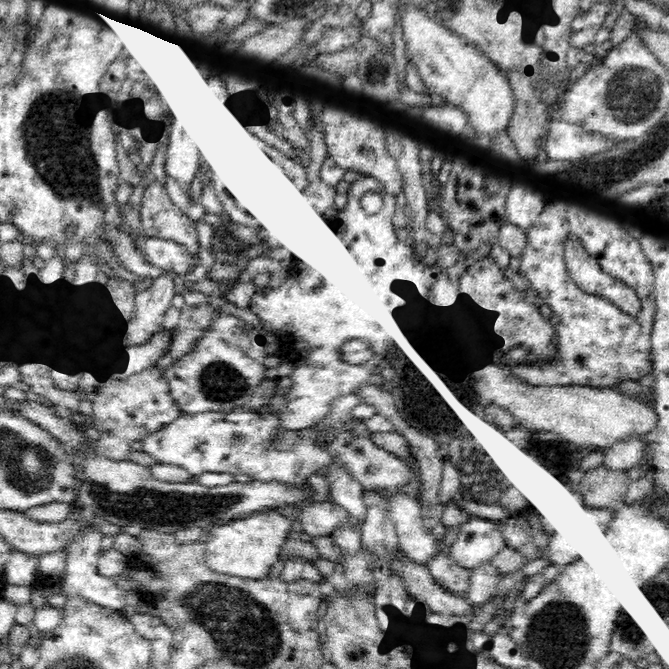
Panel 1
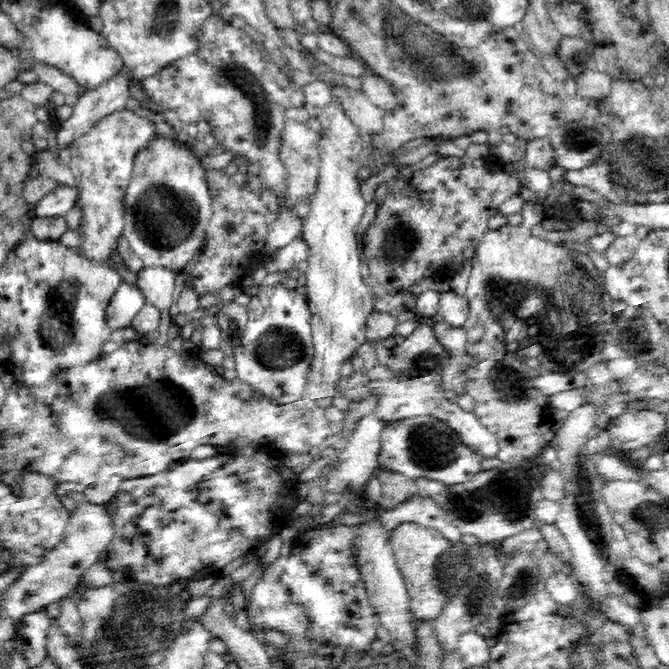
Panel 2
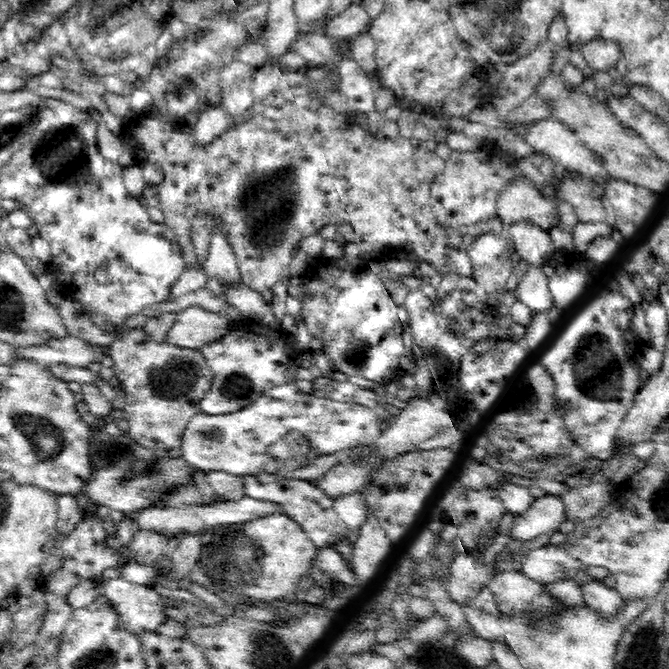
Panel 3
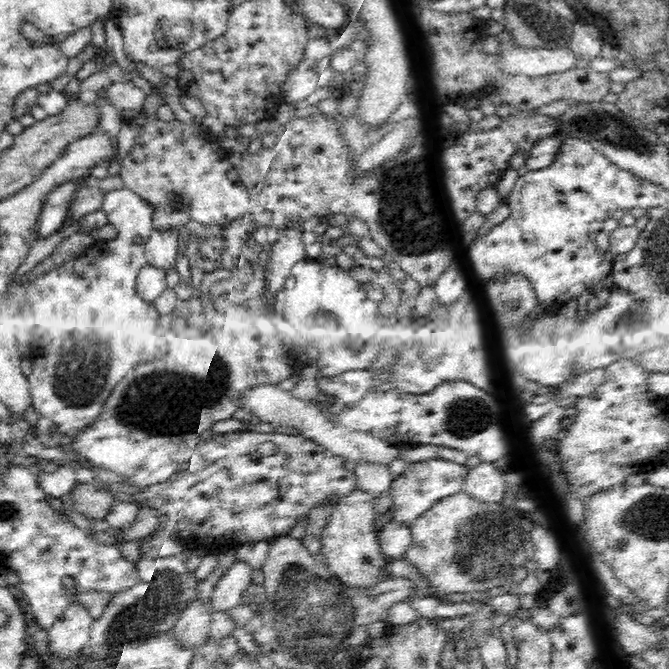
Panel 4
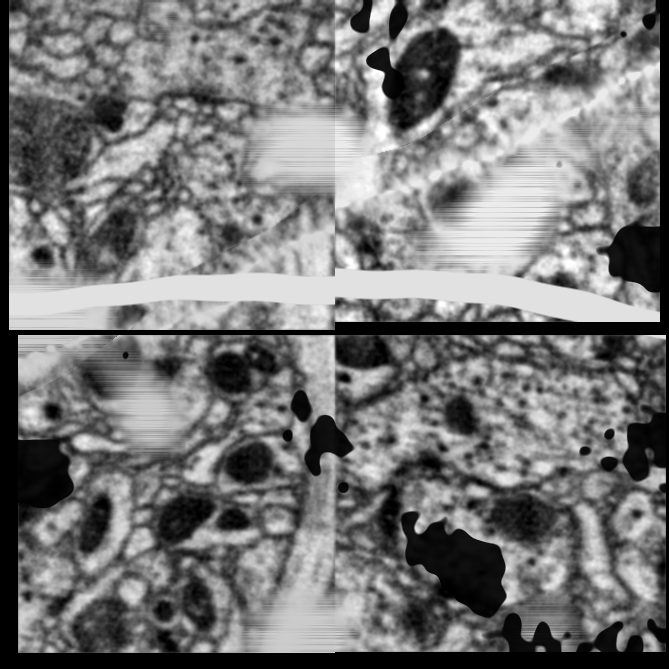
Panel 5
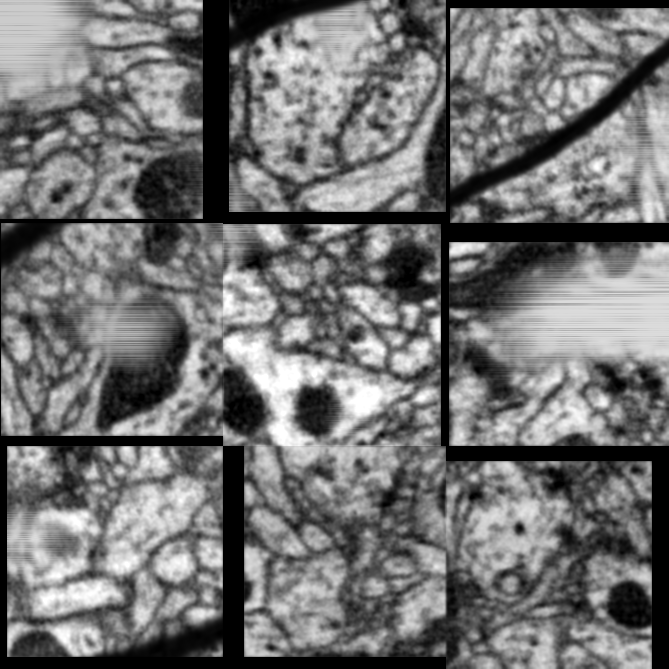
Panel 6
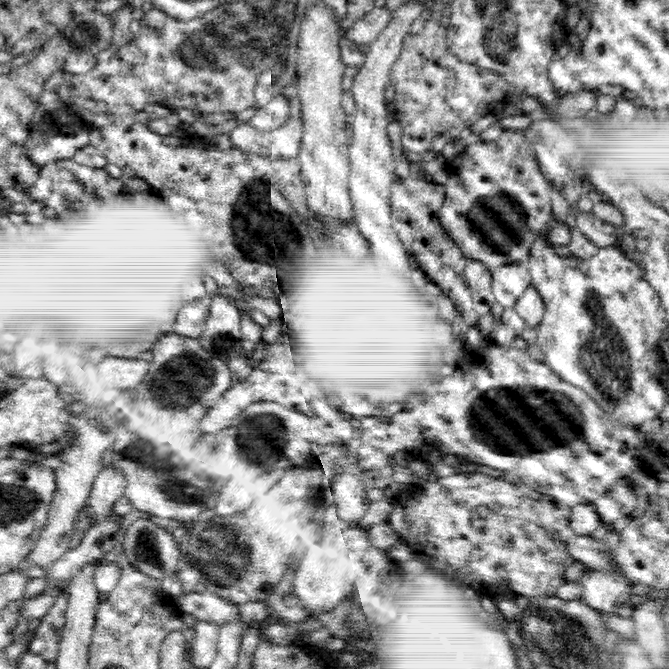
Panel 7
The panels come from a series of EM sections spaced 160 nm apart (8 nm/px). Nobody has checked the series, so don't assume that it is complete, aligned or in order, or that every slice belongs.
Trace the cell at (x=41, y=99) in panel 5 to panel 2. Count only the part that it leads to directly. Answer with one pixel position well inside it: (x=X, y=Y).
(x=668, y=145)

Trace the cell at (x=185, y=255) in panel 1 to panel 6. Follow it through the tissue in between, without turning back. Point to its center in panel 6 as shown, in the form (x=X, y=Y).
(x=162, y=359)

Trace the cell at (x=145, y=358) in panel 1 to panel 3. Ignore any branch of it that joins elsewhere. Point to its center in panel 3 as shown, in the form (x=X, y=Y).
(x=194, y=327)

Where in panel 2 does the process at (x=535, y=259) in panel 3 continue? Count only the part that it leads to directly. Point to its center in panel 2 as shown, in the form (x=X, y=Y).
(x=157, y=284)

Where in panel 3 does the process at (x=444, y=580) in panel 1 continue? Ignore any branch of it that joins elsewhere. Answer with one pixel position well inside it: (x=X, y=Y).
(x=465, y=580)

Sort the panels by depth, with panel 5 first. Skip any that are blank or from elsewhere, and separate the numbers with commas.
5, 2, 7, 4, 3, 6, 1

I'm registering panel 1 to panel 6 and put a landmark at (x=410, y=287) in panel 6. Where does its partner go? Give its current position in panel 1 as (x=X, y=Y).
(x=465, y=517)

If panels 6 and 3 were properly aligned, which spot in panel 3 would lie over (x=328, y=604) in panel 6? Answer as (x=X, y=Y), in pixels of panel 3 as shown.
(x=132, y=395)

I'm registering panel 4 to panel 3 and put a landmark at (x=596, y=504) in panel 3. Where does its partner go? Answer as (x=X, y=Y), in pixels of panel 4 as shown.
(x=82, y=509)

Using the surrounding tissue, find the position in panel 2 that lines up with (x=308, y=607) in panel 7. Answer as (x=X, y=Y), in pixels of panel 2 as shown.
(x=366, y=622)

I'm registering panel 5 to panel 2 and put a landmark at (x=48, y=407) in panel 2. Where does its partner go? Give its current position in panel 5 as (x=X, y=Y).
(x=578, y=407)

